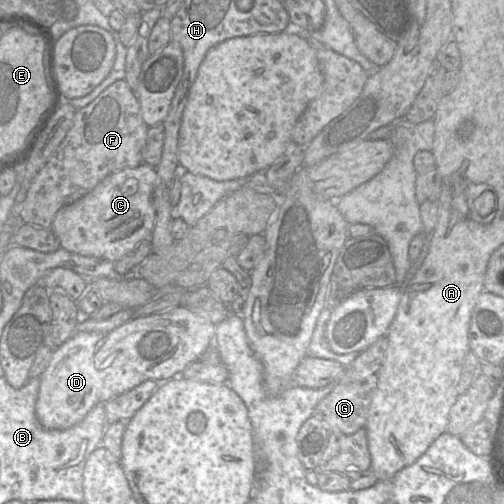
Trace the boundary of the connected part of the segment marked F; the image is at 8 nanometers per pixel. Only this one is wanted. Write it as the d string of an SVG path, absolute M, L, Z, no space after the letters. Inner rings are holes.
M124 79L114 82L90 104L78 109L72 128L44 167L34 177L28 189L20 213L24 223L50 229L55 214L63 206L81 199L110 174L142 164L142 149L146 143L148 128L149 126L142 118L139 101Z

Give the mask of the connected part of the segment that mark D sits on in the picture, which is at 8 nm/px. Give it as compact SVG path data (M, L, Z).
M183 306L132 318L114 330L72 334L53 353L39 376L36 418L48 430L68 429L99 402L106 402L147 379L167 381L214 344L216 324Z

